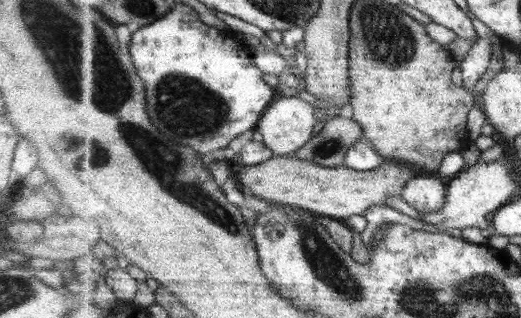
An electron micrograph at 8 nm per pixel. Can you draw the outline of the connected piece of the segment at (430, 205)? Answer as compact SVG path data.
M417 176L410 179L401 198L419 213L439 211L447 202L448 181L432 176Z

